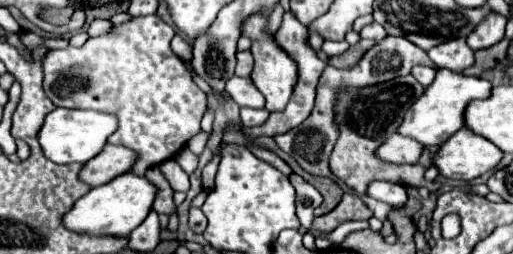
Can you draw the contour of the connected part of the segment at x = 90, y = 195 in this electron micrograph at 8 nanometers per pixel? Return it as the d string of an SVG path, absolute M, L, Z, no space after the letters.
M124 173L106 185L90 189L84 197L80 197L74 207L62 215L62 225L68 231L96 237L128 237L146 219L148 211L152 209L154 195L156 187L148 183L146 177Z

